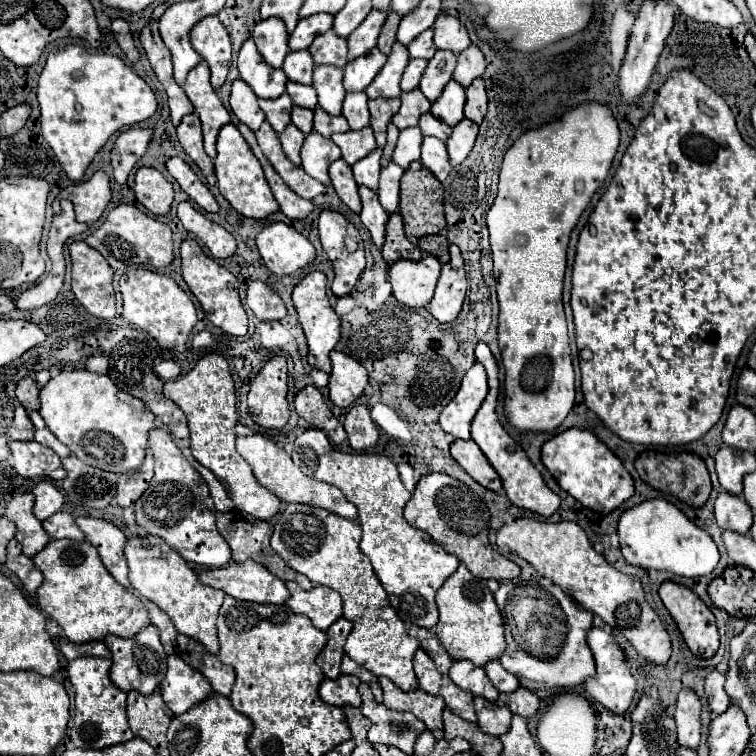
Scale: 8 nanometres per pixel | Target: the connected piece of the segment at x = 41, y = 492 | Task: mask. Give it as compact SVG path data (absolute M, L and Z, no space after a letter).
M40 480L40 482L34 486L32 494L36 496L34 516L36 516L38 520L46 520L48 516L56 514L56 512L62 508L62 504L64 504L64 496L62 496L62 494L52 486L52 482L48 482L48 480Z

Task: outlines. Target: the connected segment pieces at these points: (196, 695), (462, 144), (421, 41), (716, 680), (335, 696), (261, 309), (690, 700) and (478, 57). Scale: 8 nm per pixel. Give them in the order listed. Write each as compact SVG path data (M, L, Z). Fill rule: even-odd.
M168 656L168 670L164 680L160 682L160 690L166 706L174 714L182 714L194 704L202 702L212 692L212 686L182 658Z
M462 118L462 120L454 126L452 136L446 140L448 154L450 154L450 164L452 164L452 166L458 166L458 164L468 156L468 152L470 152L472 146L474 146L476 134L478 134L478 124L474 124L474 122L468 120L468 118Z
M426 30L422 34L418 34L410 44L408 44L408 50L410 50L410 58L424 58L424 60L430 60L436 52L436 46L432 42L432 36L434 32L432 30Z
M712 670L706 676L704 690L706 690L706 698L710 702L710 710L714 714L722 714L730 706L730 698L724 692L724 682L726 682L726 676L720 674L720 672L716 672L716 670Z
M340 676L338 680L324 680L320 686L320 698L332 706L360 706L358 694L360 680L356 676Z
M254 280L248 284L246 292L246 304L254 312L258 320L282 320L286 316L286 306L282 298L264 282Z
M684 688L678 694L678 702L676 702L676 726L678 726L678 744L684 748L698 748L700 742L700 732L702 732L702 722L700 722L700 714L702 714L702 702L696 696L694 690Z
M470 44L464 52L458 54L458 64L454 70L454 80L458 84L462 84L464 88L468 88L468 84L474 78L480 78L484 74L486 68L486 60L484 54L480 52L480 48L476 44Z

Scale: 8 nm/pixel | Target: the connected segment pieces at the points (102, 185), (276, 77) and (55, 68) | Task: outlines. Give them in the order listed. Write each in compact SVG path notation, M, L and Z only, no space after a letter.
M98 170L88 182L82 182L82 184L74 184L74 186L64 188L56 196L56 200L52 204L52 208L54 208L56 214L60 212L60 200L62 198L68 198L74 204L76 220L78 222L92 224L92 222L96 222L102 216L102 212L106 210L106 206L112 200L110 180L108 180L106 172Z
M252 38L244 42L238 54L238 70L244 82L250 84L258 98L278 98L286 92L288 78L282 68L272 68L264 62Z
M82 44L50 50L38 80L42 134L70 180L78 182L106 140L132 124L150 118L156 108L152 88L112 54L90 54Z

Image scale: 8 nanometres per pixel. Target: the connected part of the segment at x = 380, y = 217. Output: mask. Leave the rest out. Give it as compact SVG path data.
M360 186L358 192L360 192L360 198L362 198L362 206L364 206L362 212L360 212L360 218L362 218L364 226L370 230L374 244L378 248L382 248L382 244L384 244L384 228L386 228L386 222L388 222L390 214L380 206L378 194L374 190Z

